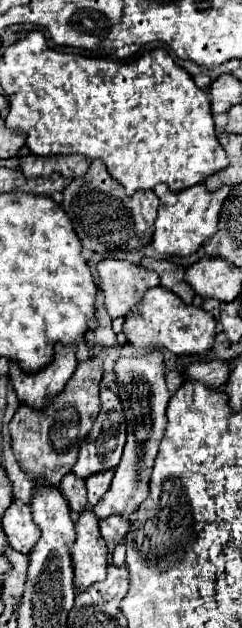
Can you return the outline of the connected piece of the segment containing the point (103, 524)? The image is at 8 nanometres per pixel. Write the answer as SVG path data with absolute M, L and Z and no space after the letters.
M110 515L100 521L100 531L108 547L116 547L122 541L122 537L128 533L128 529L130 529L130 521L118 515Z

